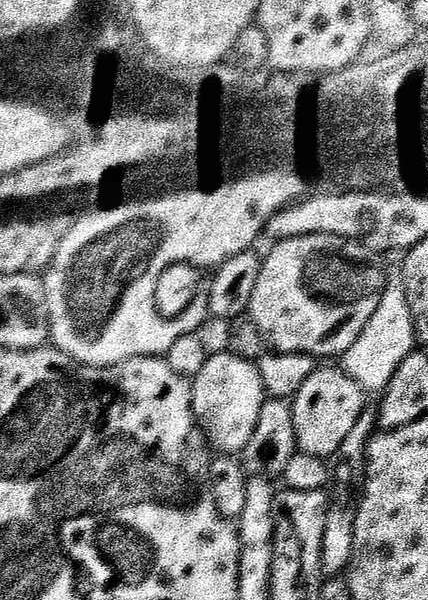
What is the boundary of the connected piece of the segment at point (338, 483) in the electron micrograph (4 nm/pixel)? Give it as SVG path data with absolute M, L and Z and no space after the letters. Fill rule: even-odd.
M366 408L354 428L342 440L338 452L326 459L328 463L328 511L326 512L326 532L322 532L321 571L328 576L340 576L345 573L350 564L350 556L354 552L354 524L360 507L360 496L366 477L368 461L368 441L377 433L378 414L375 409Z

